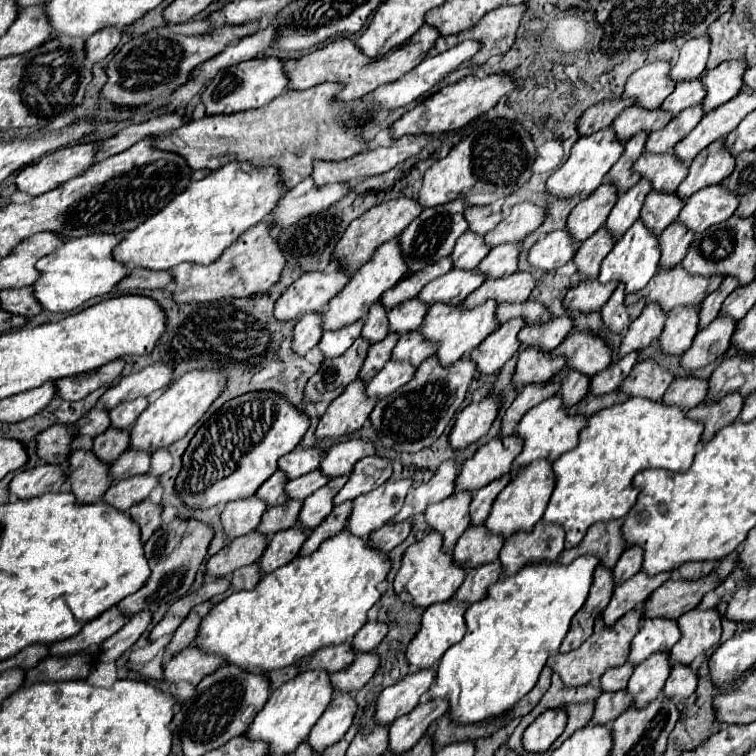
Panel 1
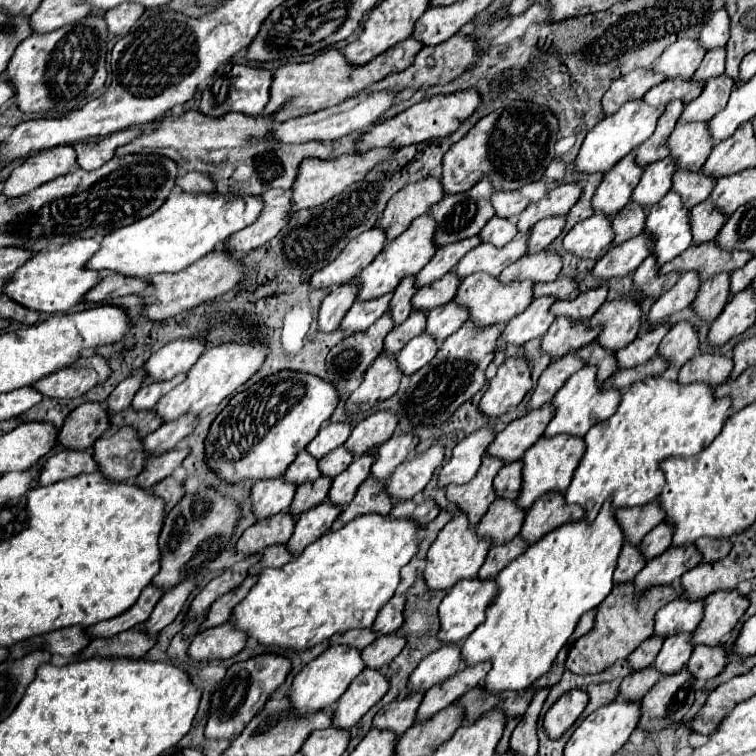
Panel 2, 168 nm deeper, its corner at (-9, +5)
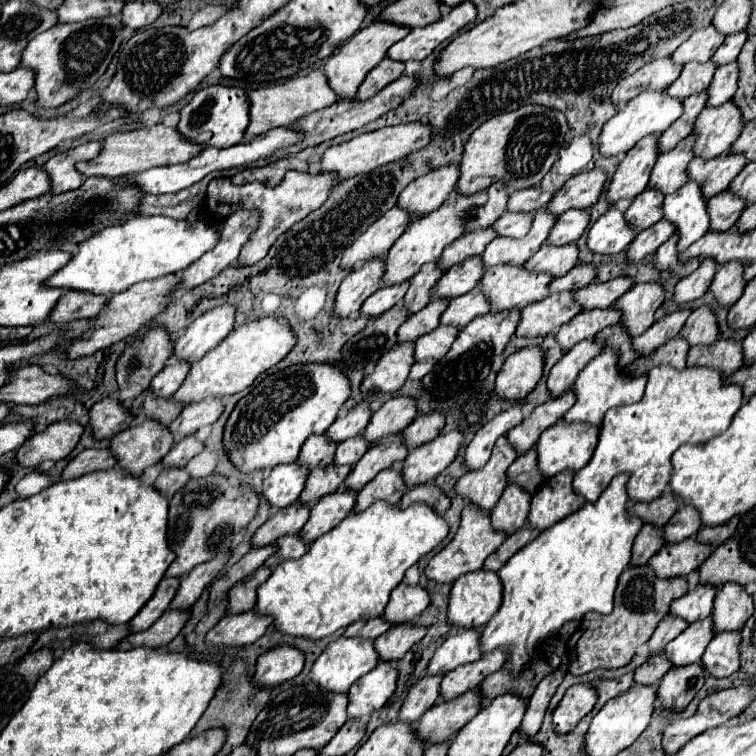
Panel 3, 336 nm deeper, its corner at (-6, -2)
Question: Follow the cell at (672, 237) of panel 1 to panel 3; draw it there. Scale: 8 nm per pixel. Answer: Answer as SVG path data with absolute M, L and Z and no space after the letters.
M724 190L716 196L712 196L708 200L710 230L720 230L720 232L730 230L738 222L744 208L746 208L746 200L742 200L740 196L736 196L730 190Z

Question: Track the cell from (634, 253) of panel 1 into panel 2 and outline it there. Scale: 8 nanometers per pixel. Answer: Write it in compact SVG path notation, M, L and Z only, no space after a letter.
M669 191L659 203L655 203L647 209L647 219L645 219L643 233L647 233L649 239L651 239L651 255L657 259L657 267L663 267L667 261L677 257L679 253L683 253L691 245L689 211L683 209L677 193Z

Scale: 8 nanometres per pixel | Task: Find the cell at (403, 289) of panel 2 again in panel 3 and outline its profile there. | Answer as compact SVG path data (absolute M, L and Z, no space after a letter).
M430 262L430 264L424 264L420 272L410 278L410 288L404 296L404 306L408 308L410 314L422 310L432 300L430 296L432 288L442 278L442 274L444 270L438 266L438 262Z

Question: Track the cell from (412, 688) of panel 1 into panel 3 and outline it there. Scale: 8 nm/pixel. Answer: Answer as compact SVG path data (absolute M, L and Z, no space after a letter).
M460 630L458 634L450 636L434 654L428 664L428 674L448 674L450 670L474 662L482 656L480 650L480 630Z

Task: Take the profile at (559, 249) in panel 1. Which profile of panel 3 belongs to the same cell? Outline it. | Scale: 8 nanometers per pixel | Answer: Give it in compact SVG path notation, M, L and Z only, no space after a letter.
M614 206L602 214L588 232L588 248L598 254L618 254L626 250L636 230L624 220L624 212Z

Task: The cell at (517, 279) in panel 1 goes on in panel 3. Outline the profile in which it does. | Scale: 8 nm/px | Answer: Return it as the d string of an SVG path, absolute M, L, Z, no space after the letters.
M542 244L542 248L526 262L528 270L534 272L552 272L554 278L572 270L578 262L578 246L576 244Z

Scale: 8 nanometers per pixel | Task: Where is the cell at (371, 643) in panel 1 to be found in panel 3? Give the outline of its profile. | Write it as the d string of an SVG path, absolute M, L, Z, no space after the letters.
M400 582L392 594L390 594L390 602L386 604L384 610L384 618L390 624L398 624L398 622L410 622L414 616L418 616L426 606L430 604L430 596L422 586L410 586Z

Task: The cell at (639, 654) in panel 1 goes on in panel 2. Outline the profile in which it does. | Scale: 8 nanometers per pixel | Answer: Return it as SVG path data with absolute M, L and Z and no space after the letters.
M675 599L655 615L655 637L671 637L679 633L693 633L701 621L703 601Z

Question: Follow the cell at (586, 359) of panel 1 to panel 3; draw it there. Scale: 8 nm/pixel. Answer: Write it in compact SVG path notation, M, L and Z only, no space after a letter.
M656 280L648 284L636 284L634 288L630 288L624 296L616 300L614 308L624 312L622 324L634 338L640 336L648 326L652 326L654 314L662 306L662 302L664 302L664 288Z

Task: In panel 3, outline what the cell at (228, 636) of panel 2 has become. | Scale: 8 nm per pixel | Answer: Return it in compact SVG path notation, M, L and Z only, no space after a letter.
M248 610L242 614L226 614L212 632L208 632L206 642L216 646L246 646L264 636L272 626L272 616Z

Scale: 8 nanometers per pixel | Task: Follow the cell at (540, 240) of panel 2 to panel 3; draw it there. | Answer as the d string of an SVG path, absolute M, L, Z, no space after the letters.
M568 210L560 214L556 228L548 236L548 244L568 244L576 242L584 230L590 224L590 212L588 210Z

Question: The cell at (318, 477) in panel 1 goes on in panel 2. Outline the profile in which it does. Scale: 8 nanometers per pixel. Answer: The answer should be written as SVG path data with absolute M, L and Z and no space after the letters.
M339 447L331 451L327 457L319 459L319 471L323 477L335 479L339 473L343 473L351 465L351 461L353 461L353 455L345 447Z

